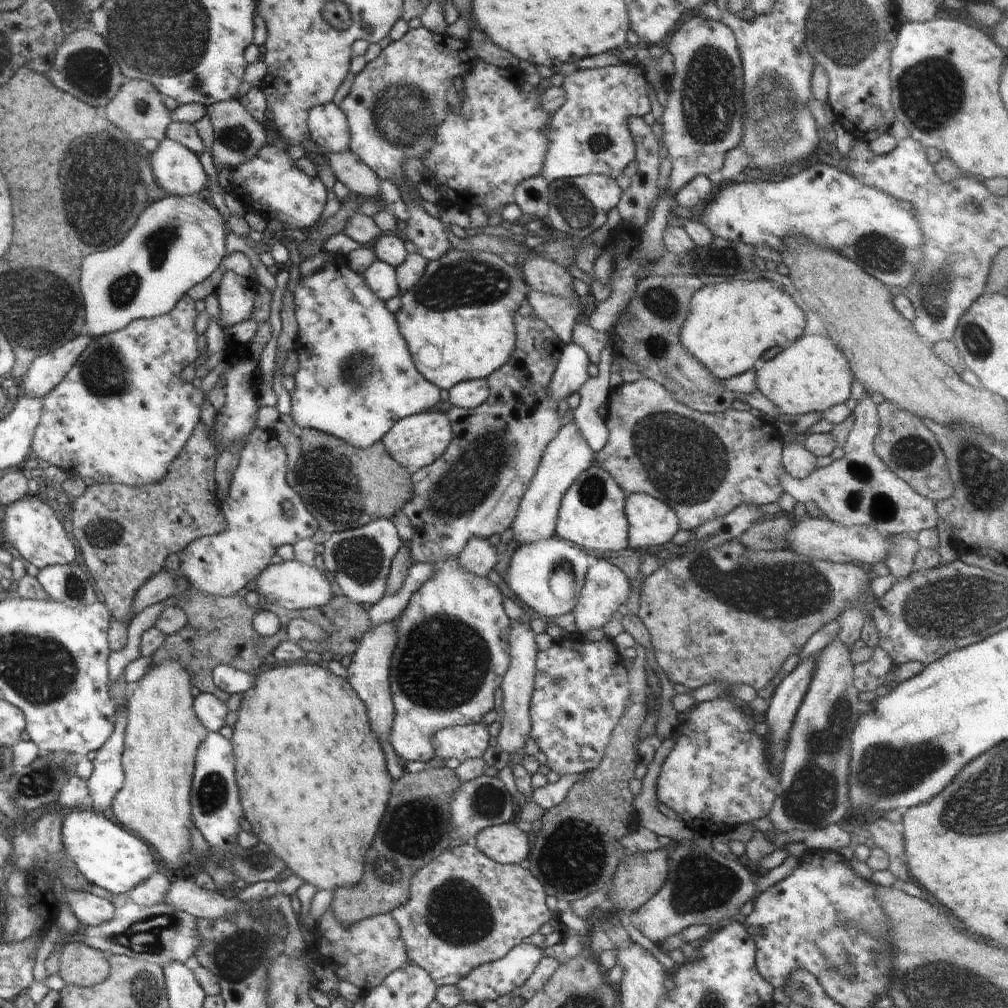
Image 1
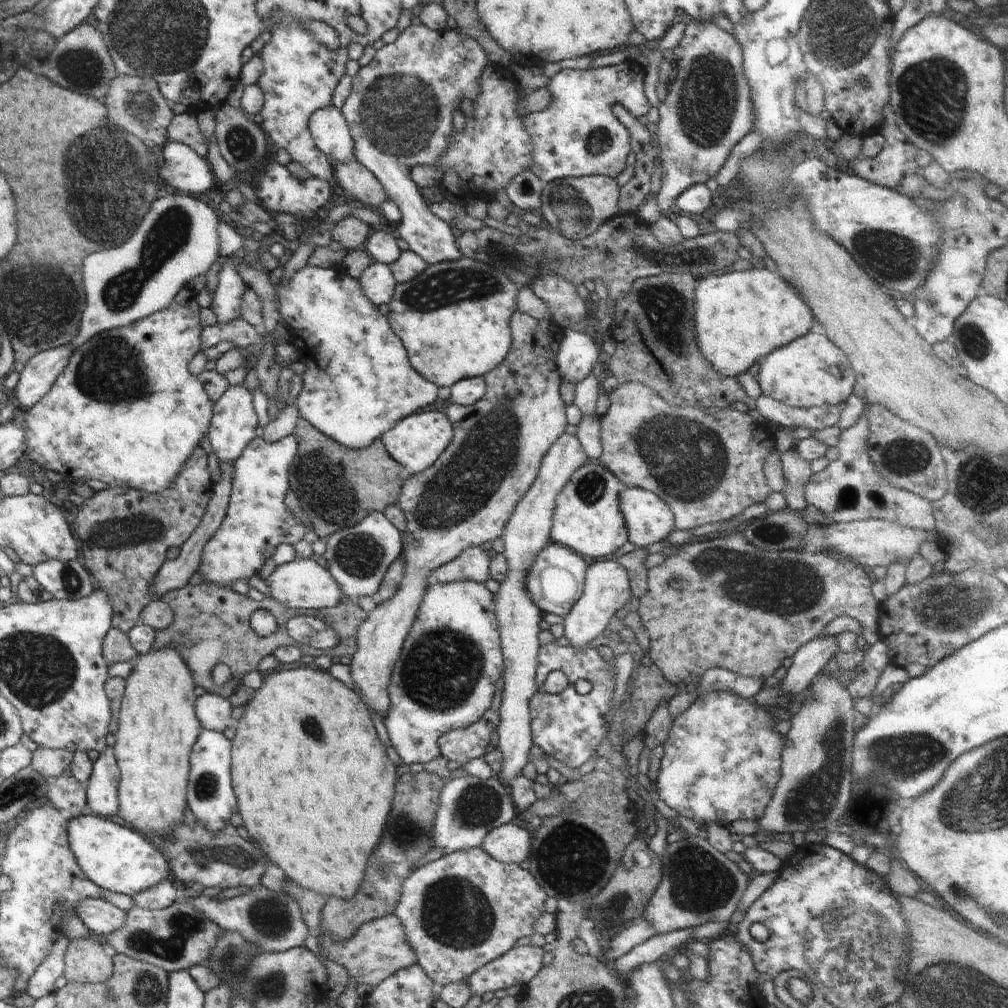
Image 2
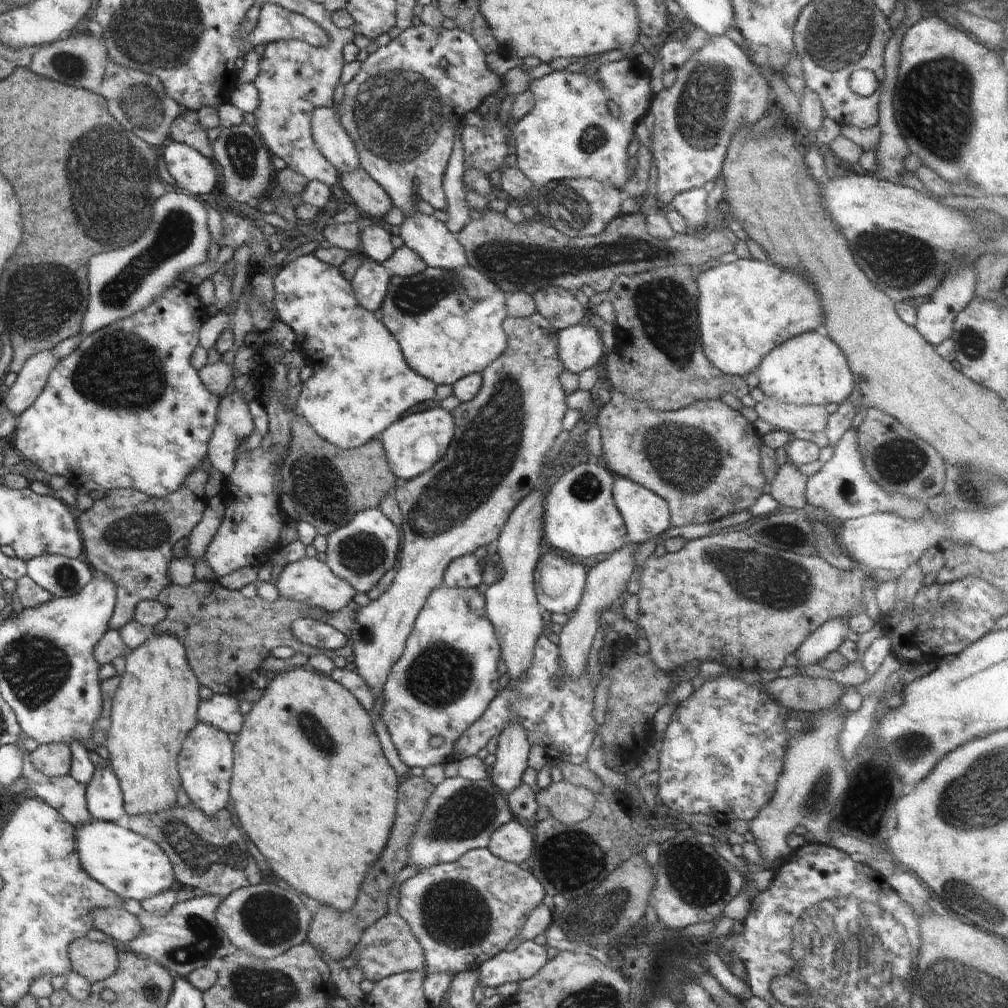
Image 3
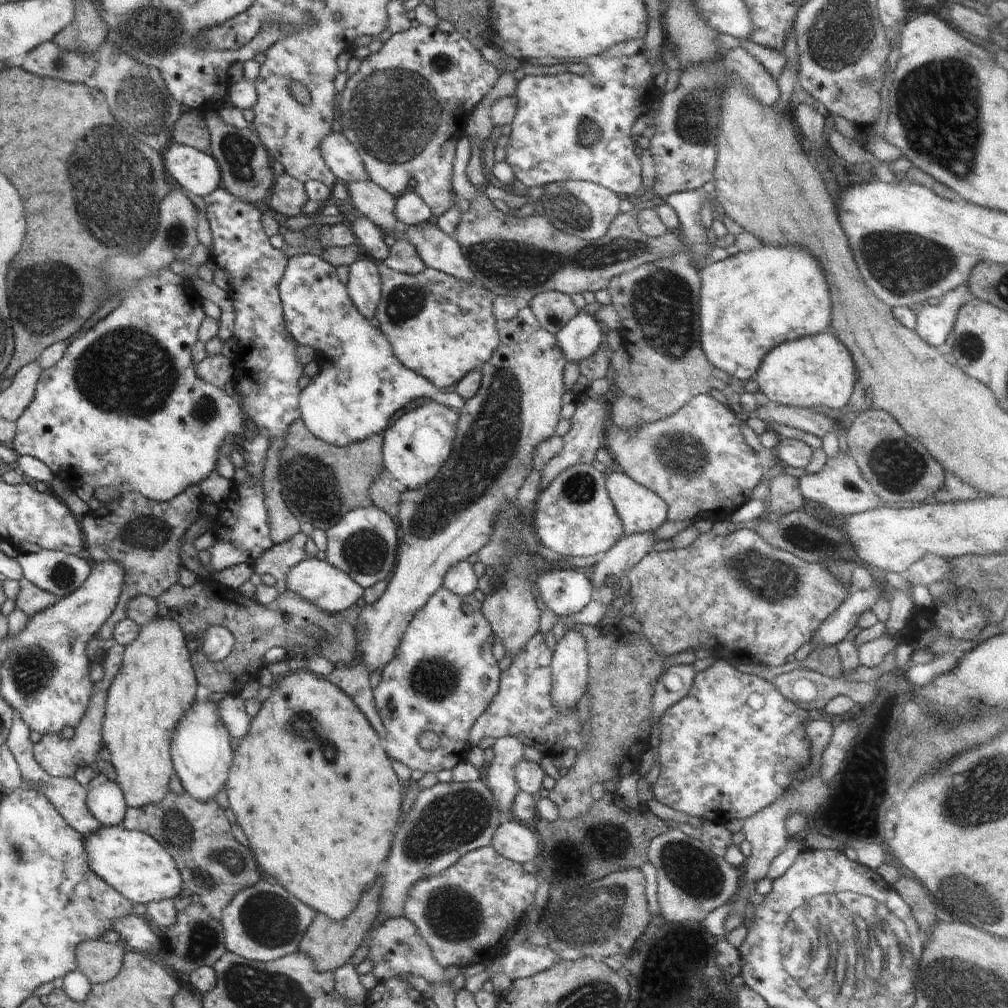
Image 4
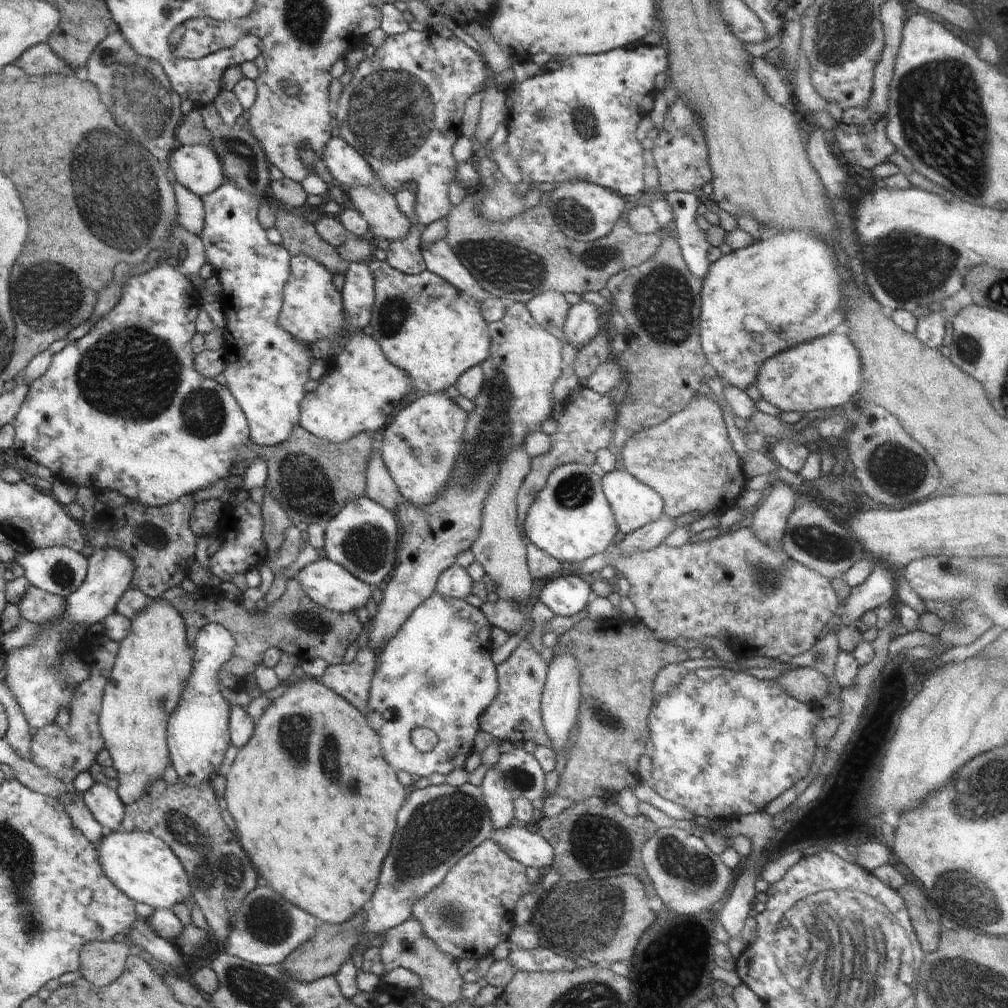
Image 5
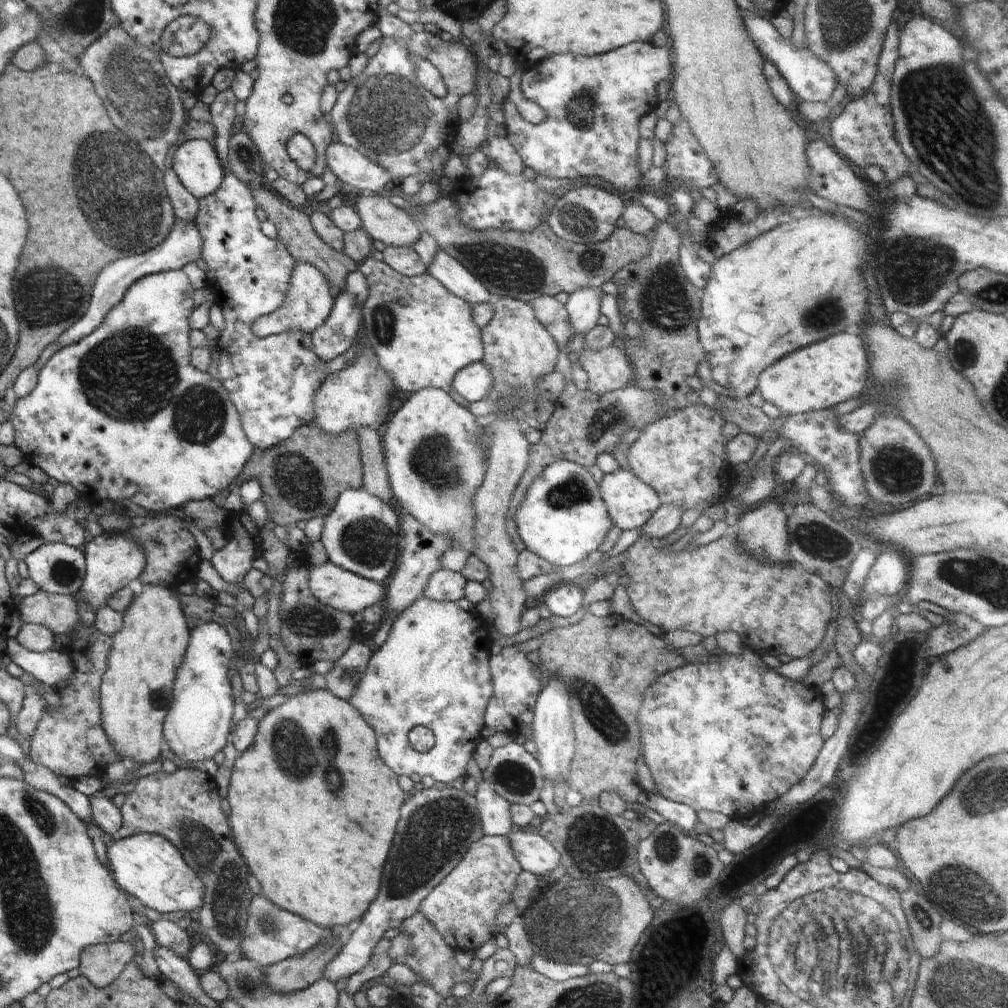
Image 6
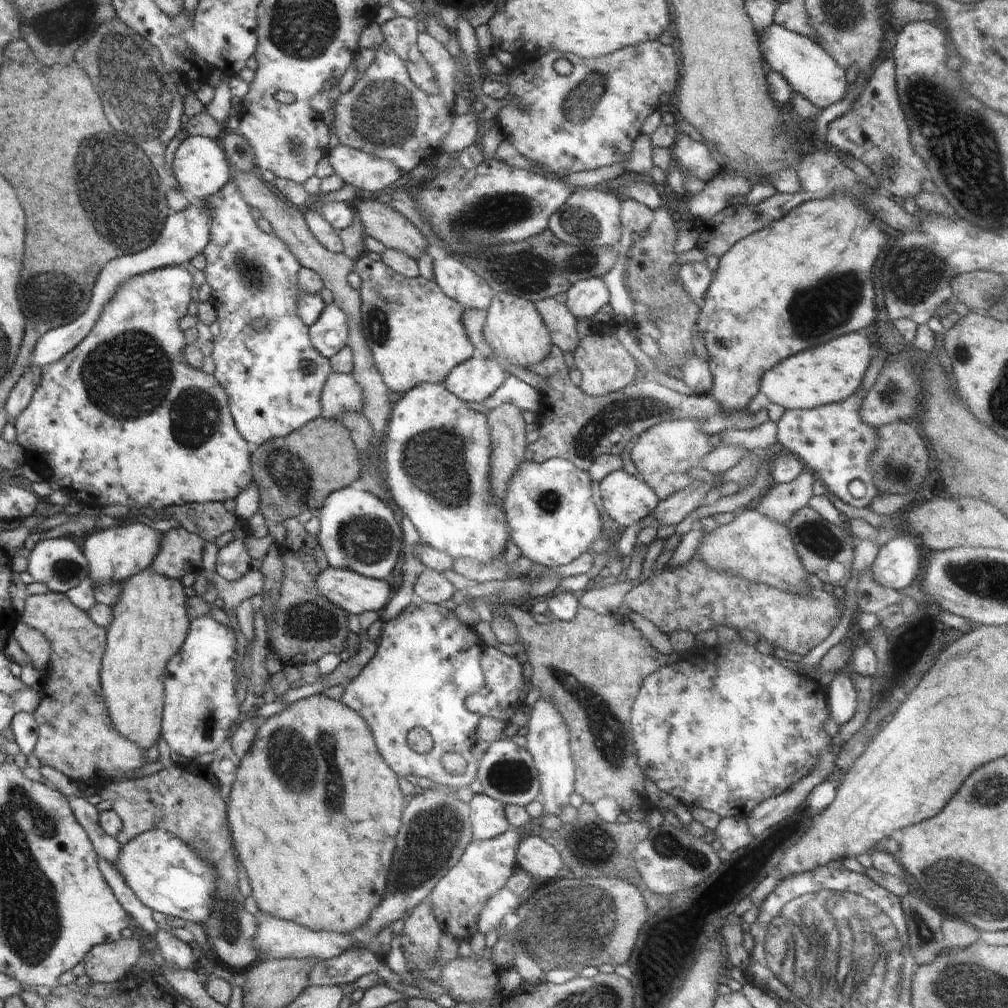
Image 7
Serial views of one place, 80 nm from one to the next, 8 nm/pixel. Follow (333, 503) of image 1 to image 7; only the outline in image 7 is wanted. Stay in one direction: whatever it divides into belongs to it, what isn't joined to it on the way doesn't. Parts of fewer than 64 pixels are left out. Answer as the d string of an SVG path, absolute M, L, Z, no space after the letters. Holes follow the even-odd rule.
M320 416L307 422L287 437L275 438L263 445L252 447L251 470L259 492L259 509L269 523L283 523L298 517L300 512L311 510L316 515L326 497L335 490L348 487L361 478L360 452L351 440L350 431L340 422Z

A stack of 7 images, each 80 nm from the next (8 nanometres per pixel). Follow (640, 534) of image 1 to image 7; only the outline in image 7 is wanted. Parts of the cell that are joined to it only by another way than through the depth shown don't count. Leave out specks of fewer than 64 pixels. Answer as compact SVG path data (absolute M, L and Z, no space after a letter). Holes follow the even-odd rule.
M624 469L605 476L599 488L604 510L619 530L641 522L657 509L660 501L648 483Z

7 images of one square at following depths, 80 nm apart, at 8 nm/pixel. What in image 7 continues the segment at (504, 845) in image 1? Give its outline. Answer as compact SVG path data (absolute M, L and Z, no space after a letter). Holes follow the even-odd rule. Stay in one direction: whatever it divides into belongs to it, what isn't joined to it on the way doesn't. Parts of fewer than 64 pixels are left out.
M538 833L519 840L517 864L518 869L526 870L537 883L555 880L564 865L560 853Z

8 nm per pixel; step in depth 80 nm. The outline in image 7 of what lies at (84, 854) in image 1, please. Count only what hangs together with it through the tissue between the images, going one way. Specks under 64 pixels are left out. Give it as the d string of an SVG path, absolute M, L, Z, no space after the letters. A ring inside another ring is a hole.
M150 829L144 831L121 846L115 864L124 882L138 897L138 900L154 912L162 912L164 916L184 918L189 922L189 925L198 923L204 927L205 922L210 920L212 894L214 894L216 882L218 882L218 868L203 852L196 851L195 847L188 844L186 840L165 830Z

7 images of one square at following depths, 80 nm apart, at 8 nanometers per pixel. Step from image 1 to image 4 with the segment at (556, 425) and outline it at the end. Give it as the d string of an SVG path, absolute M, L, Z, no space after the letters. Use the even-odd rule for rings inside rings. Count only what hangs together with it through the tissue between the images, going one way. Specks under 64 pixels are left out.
M529 306L521 308L513 319L507 321L499 320L496 323L496 328L499 330L499 348L492 353L492 356L482 366L480 366L481 375L483 376L481 378L480 388L460 409L456 423L456 436L454 437L453 447L448 460L440 467L438 474L436 474L430 482L427 482L417 489L406 489L404 492L401 492L399 515L396 518L396 522L400 527L400 544L397 547L397 558L393 572L390 574L390 580L384 594L382 594L376 602L369 605L367 604L365 607L361 608L361 611L358 613L355 628L355 639L358 650L357 656L360 656L364 666L367 666L370 673L375 670L383 671L383 668L396 656L396 649L401 643L410 621L426 602L428 602L432 594L443 586L443 580L447 570L450 570L450 567L454 566L457 562L466 561L471 553L478 552L490 542L490 538L495 532L495 526L499 522L499 517L510 509L513 504L518 503L516 498L518 496L518 490L520 490L520 487L532 472L532 456L534 456L536 446L542 444L544 440L548 440L548 438L555 434L554 429L561 420L561 400L565 393L562 374L564 374L564 366L566 366L567 360L558 346L555 335L548 332L540 322L538 322L537 316L532 312Z

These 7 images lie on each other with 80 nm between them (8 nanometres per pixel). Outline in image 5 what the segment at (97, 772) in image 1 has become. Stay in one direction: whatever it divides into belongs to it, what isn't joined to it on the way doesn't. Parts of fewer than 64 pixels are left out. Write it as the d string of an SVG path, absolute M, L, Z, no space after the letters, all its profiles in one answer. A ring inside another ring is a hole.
M95 782L83 793L83 801L106 832L118 831L123 821L125 805L120 800L117 790L100 782Z

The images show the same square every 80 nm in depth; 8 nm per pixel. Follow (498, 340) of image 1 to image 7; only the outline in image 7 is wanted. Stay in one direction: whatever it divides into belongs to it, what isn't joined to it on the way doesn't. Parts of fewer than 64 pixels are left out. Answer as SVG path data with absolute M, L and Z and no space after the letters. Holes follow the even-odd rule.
M368 254L356 258L354 272L361 278L361 325L366 342L372 350L376 368L384 384L392 392L408 392L422 383L442 383L450 371L461 362L476 354L476 348L469 339L463 323L466 310L457 300L450 298L434 279L422 275L406 278L386 266L382 261L370 258Z

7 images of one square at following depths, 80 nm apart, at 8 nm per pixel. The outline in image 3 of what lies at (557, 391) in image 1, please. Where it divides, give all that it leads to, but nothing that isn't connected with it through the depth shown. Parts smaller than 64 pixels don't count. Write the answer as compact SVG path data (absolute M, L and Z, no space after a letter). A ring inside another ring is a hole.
M590 322L587 325L572 325L558 332L557 353L560 362L566 370L570 370L574 374L580 374L583 370L588 370L588 368L596 367L602 363L605 352L606 349L603 346L600 333L590 325Z

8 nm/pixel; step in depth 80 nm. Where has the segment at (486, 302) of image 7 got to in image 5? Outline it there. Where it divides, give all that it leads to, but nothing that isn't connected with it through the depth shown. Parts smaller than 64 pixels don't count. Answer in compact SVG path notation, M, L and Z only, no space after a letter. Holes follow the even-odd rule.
M440 239L422 247L421 255L428 271L441 276L462 293L481 301L488 296L463 262L460 262L446 239Z

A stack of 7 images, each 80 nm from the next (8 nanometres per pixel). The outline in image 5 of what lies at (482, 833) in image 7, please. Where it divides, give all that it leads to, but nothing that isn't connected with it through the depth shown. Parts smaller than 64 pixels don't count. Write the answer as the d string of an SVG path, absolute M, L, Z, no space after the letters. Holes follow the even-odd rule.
M494 766L487 770L480 788L491 821L495 826L494 830L514 824L514 798L512 793L509 793L505 780L497 773Z

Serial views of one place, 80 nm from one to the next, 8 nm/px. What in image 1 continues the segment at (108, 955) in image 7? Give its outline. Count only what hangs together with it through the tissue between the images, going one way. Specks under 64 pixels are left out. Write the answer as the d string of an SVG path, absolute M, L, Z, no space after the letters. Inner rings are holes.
M73 939L61 945L58 975L66 985L93 987L106 981L110 972L104 952Z

